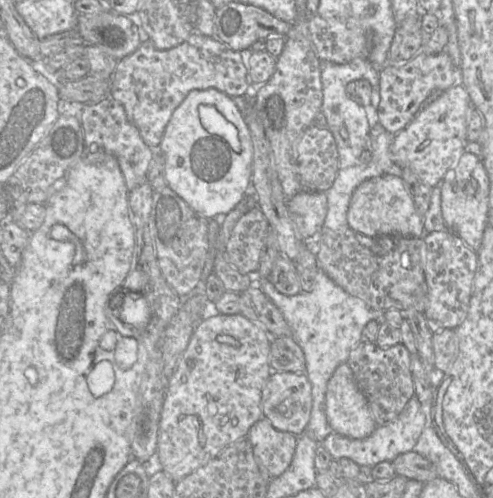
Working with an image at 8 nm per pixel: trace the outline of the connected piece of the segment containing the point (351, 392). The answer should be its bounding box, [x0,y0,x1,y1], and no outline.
[325,362,377,438]

